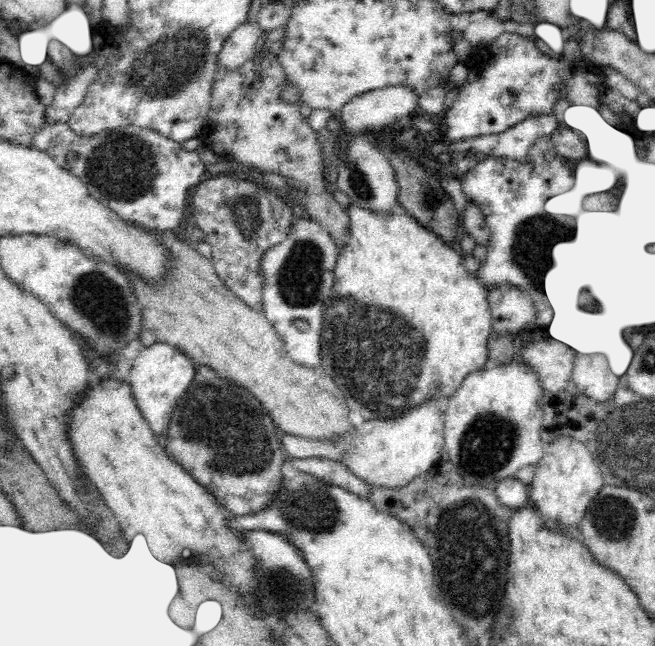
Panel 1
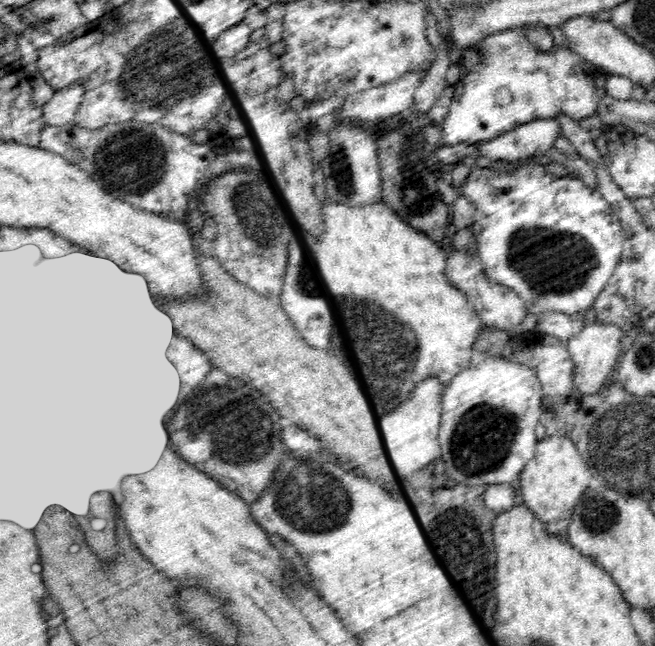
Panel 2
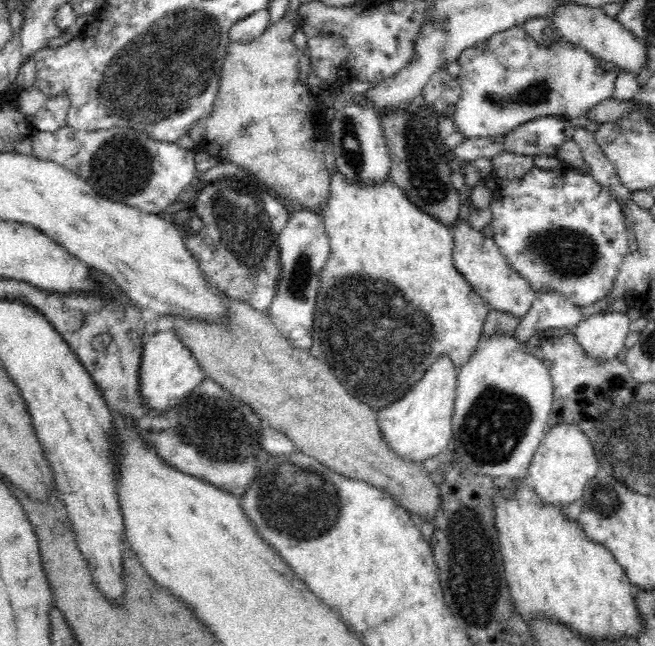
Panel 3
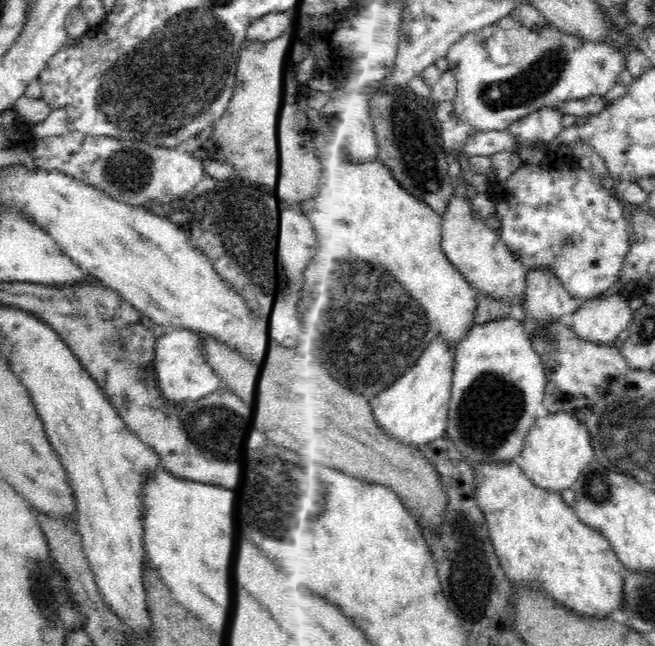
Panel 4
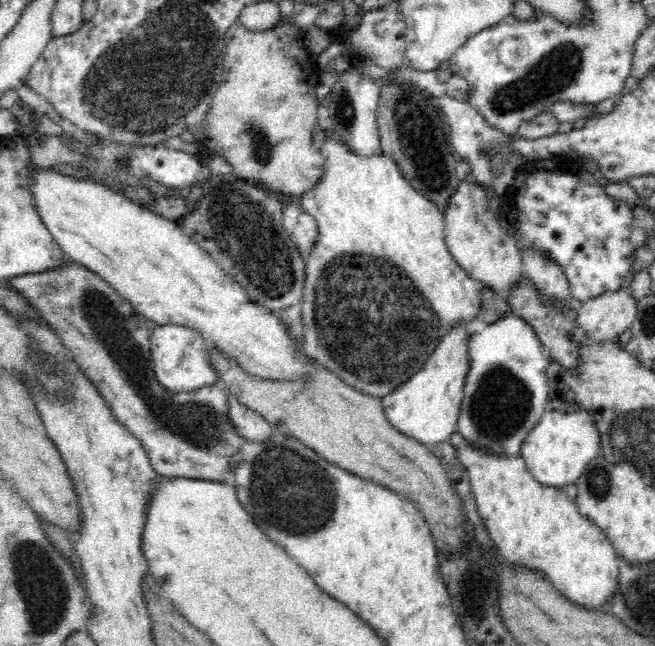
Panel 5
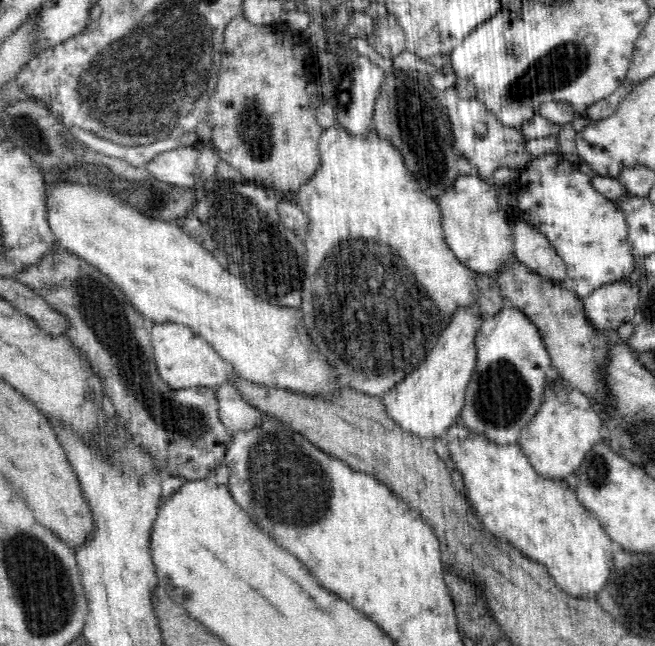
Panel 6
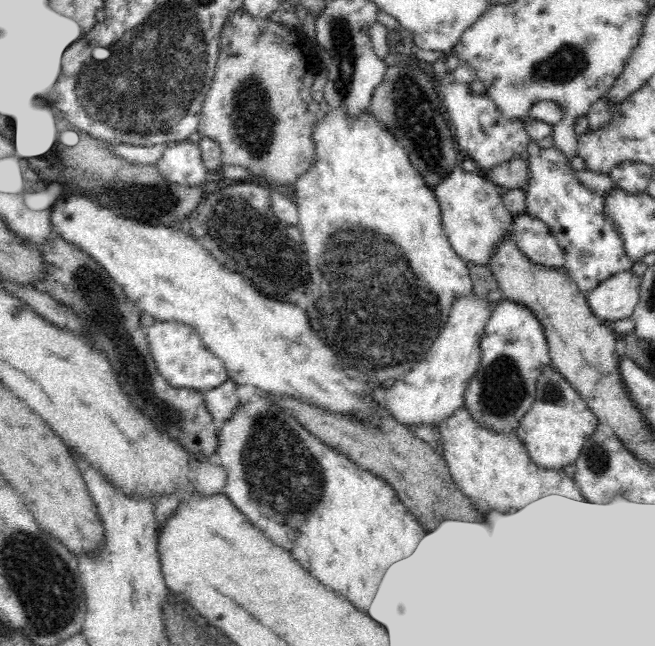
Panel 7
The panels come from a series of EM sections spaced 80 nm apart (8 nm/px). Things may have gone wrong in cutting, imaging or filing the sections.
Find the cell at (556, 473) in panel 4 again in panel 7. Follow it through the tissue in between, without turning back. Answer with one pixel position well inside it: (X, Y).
(554, 431)

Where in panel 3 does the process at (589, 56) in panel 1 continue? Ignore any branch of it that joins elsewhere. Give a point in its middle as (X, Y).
(603, 37)

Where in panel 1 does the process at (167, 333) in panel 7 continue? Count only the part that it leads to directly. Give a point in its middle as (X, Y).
(161, 375)

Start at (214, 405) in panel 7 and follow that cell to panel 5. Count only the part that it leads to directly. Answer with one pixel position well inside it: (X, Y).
(254, 427)

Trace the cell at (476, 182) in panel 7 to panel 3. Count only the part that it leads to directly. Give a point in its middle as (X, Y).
(476, 257)

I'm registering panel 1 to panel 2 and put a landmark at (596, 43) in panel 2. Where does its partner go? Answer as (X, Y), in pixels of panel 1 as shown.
(599, 41)

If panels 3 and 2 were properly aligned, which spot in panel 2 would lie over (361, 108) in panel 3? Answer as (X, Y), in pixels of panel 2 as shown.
(352, 113)

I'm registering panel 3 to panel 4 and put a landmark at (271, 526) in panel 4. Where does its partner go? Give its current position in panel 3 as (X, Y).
(287, 525)

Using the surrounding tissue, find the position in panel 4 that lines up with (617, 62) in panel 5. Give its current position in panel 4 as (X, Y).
(612, 57)

